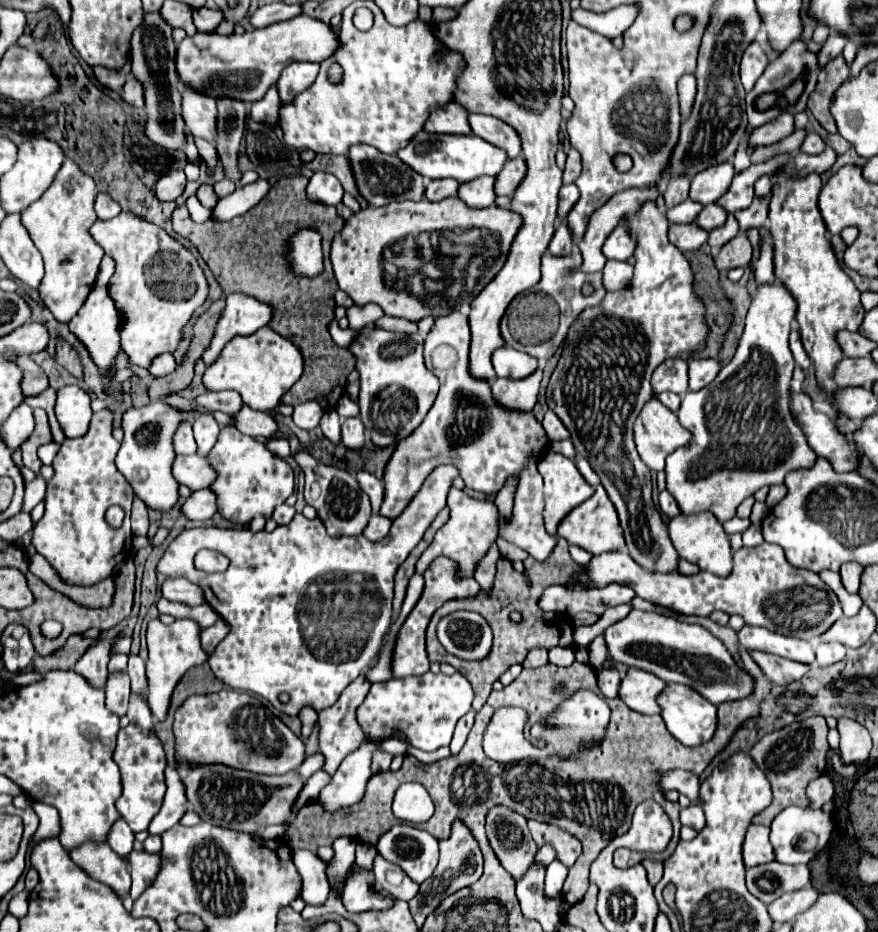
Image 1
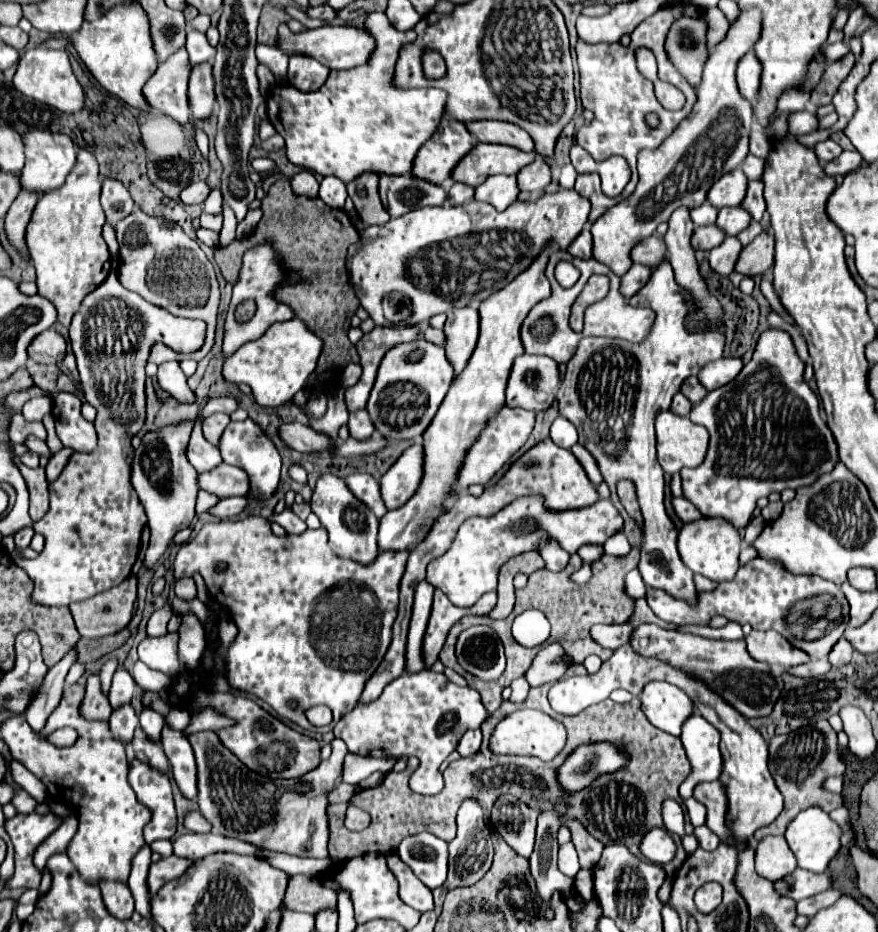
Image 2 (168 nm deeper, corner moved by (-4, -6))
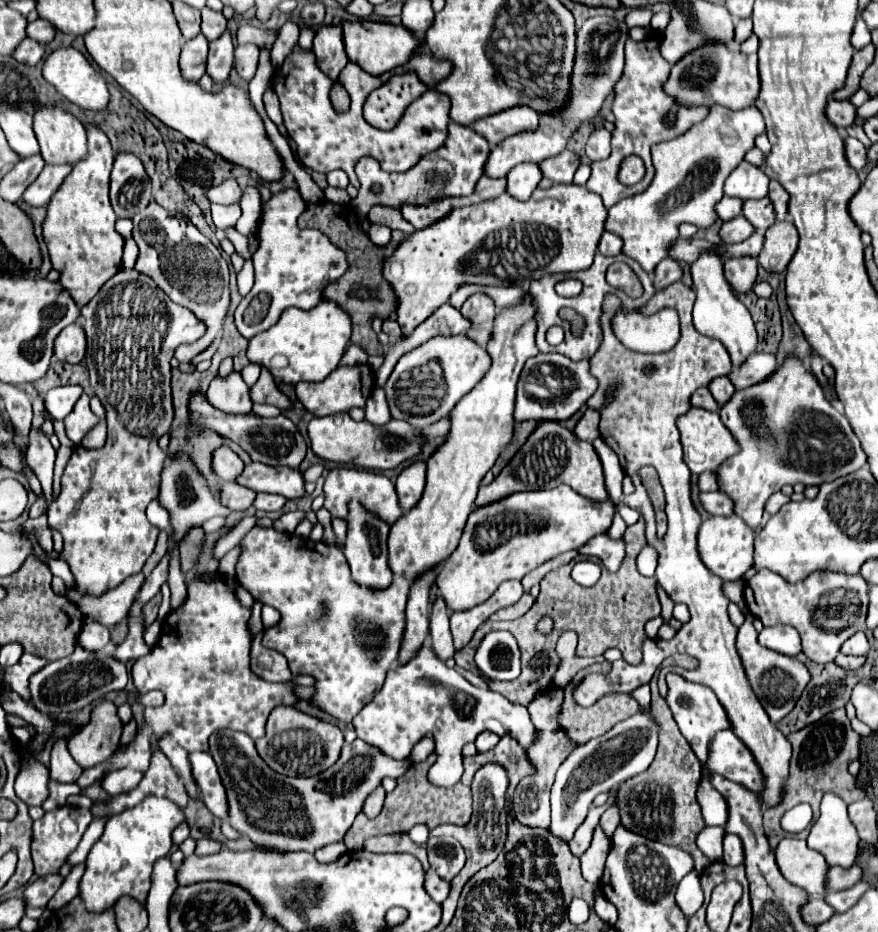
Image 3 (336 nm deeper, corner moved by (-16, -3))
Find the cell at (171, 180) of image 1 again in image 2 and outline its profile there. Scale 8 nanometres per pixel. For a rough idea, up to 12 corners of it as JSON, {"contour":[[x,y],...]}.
{"contour":[[204,181],[182,191],[182,203],[204,203],[212,191]]}

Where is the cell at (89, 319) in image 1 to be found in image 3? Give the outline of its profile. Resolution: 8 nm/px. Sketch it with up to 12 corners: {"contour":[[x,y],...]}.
{"contour":[[120,270],[82,308],[104,448],[76,448],[48,524],[72,602],[142,570],[174,410],[206,334]]}

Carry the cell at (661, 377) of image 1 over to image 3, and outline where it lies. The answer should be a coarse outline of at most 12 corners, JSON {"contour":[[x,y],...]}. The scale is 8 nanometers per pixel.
{"contour":[[726,376],[708,384],[714,400],[724,404],[732,396],[732,384]]}

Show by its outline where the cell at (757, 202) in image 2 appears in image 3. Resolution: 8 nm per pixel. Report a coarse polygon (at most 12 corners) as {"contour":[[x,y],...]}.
{"contour":[[770,182],[768,198],[774,206],[776,220],[784,220],[788,194],[778,182]]}

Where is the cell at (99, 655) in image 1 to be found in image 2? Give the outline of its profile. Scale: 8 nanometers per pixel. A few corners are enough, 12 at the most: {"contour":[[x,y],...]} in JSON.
{"contour":[[98,675],[86,681],[80,715],[88,721],[108,721],[108,697]]}

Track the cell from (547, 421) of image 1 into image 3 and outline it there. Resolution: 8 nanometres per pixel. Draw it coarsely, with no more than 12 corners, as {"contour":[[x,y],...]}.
{"contour":[[586,410],[576,422],[574,434],[578,440],[592,442],[600,436],[598,412]]}

